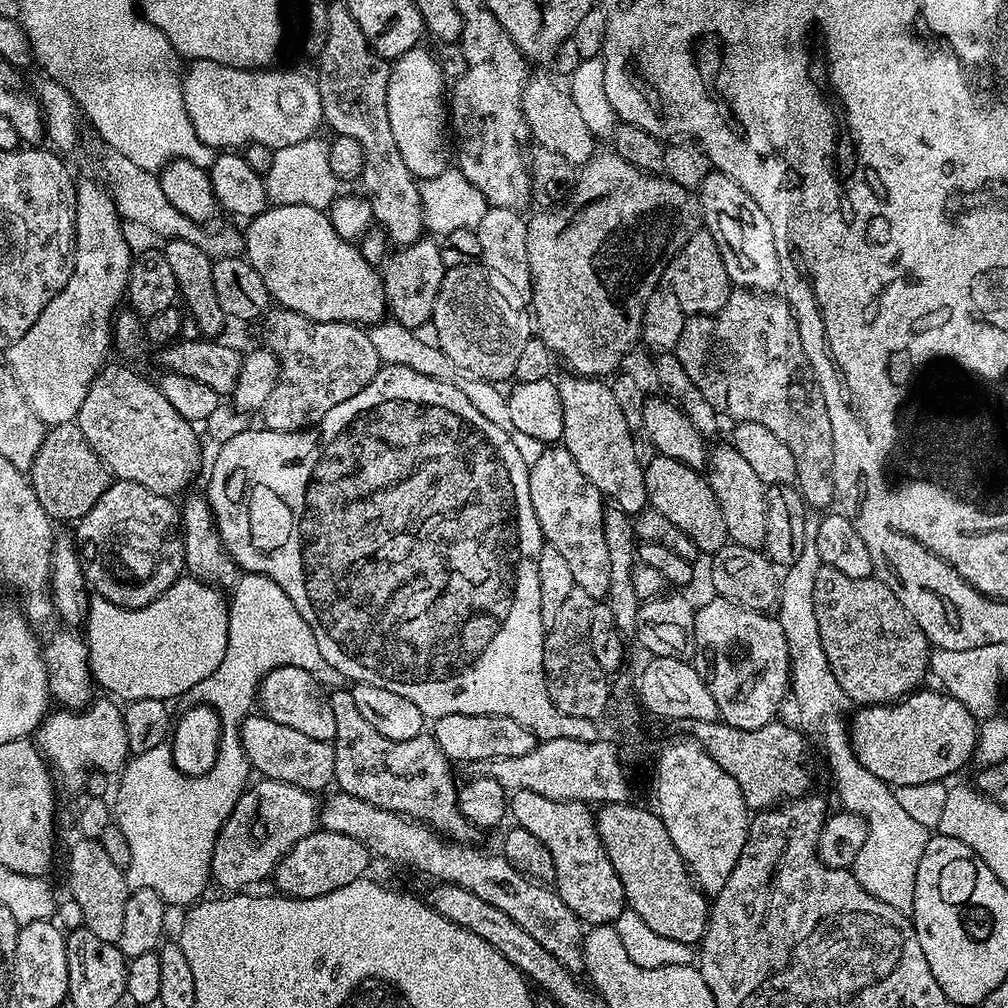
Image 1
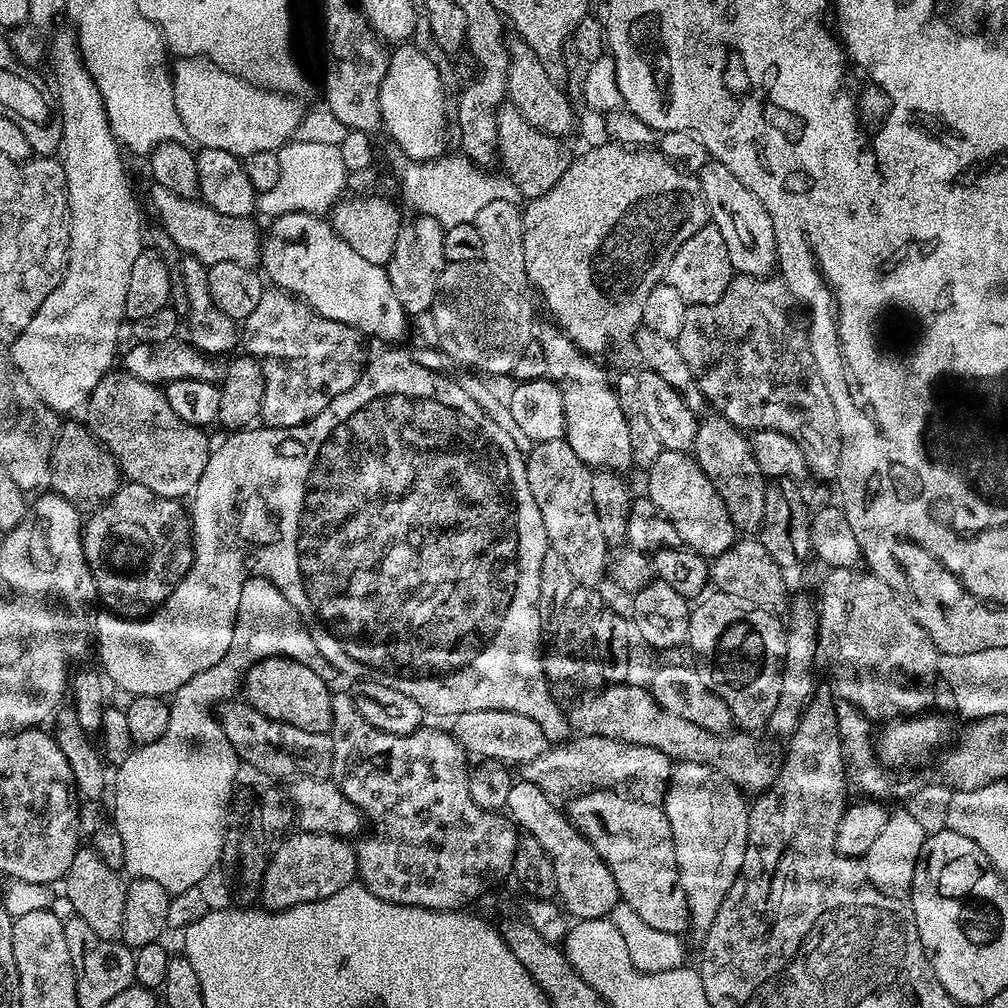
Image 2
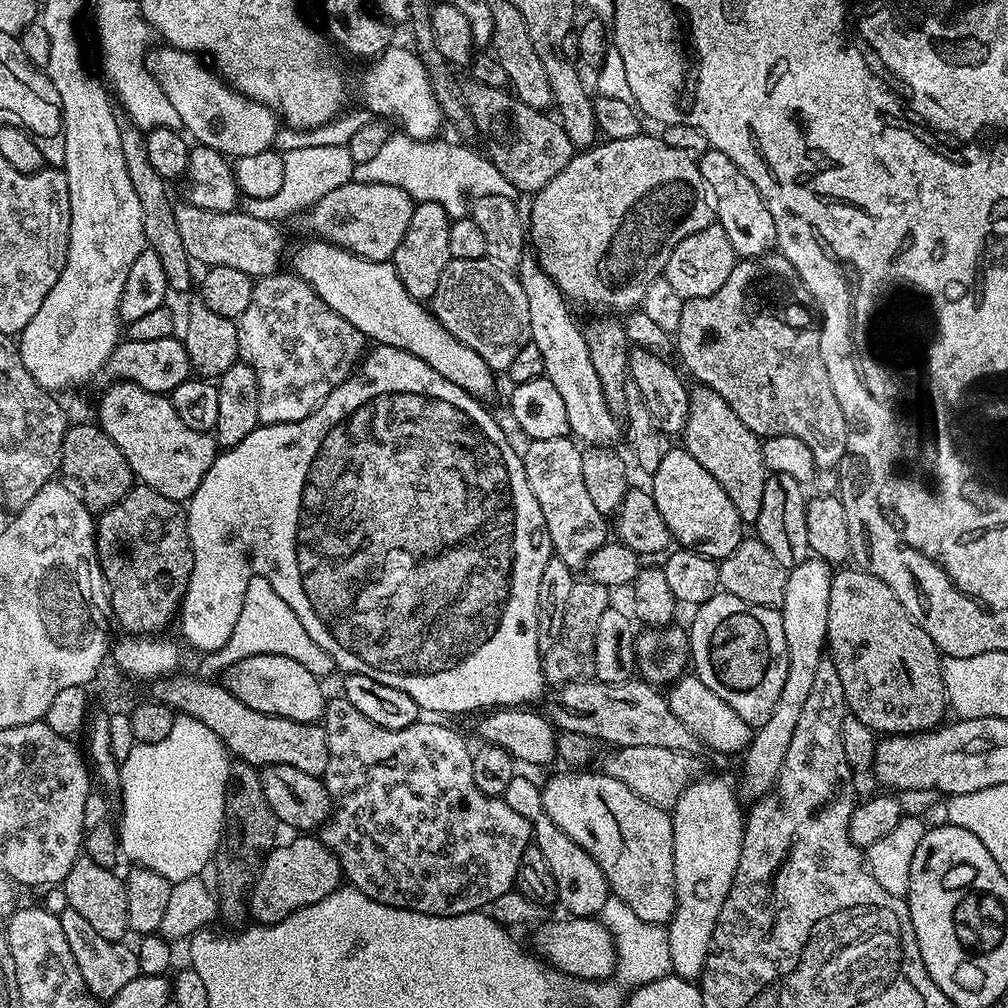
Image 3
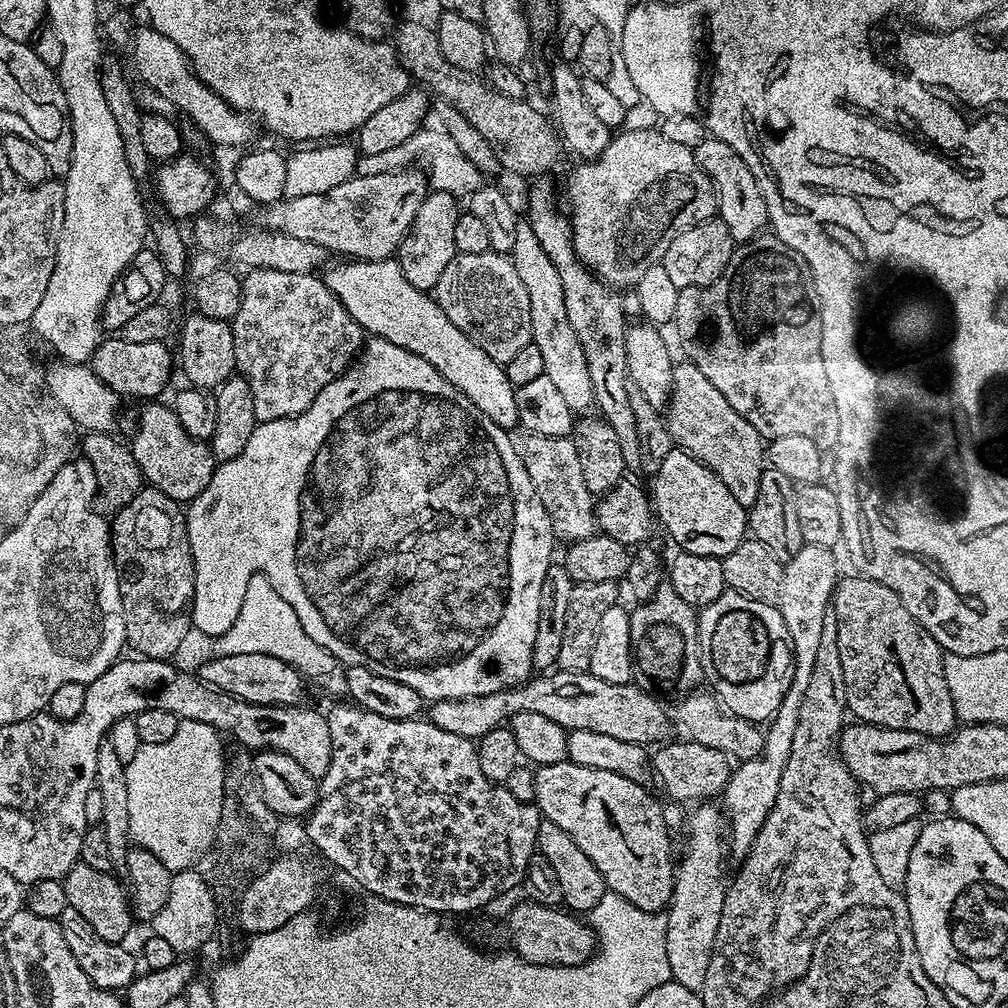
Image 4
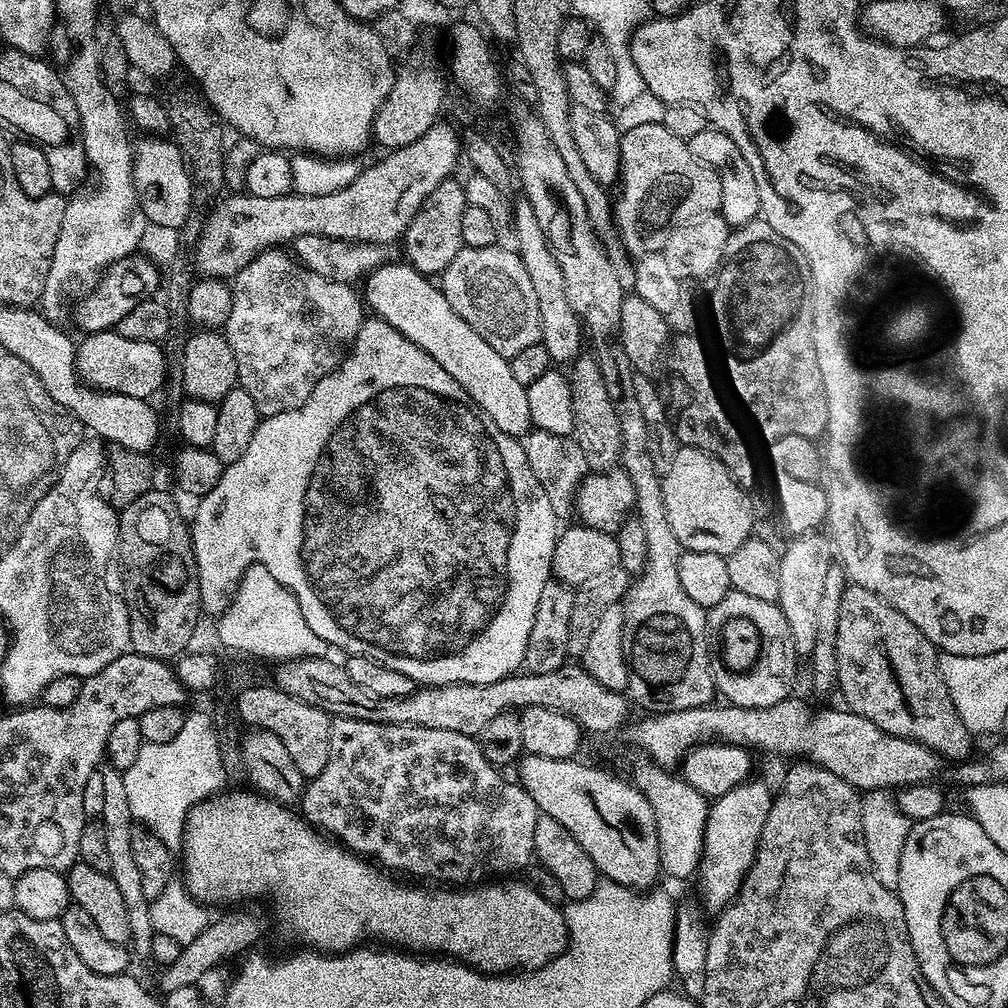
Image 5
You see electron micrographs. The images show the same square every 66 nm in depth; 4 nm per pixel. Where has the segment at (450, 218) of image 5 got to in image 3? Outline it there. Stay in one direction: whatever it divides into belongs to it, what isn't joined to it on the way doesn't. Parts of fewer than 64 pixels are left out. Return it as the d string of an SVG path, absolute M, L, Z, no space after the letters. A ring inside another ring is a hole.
M426 201L417 203L412 209L410 226L406 226L406 234L402 242L398 242L398 250L394 250L391 264L396 268L396 274L402 286L405 287L406 294L413 296L415 300L421 302L431 301L434 290L438 286L438 278L442 278L442 270L447 266L450 259L450 217L446 210L434 202Z

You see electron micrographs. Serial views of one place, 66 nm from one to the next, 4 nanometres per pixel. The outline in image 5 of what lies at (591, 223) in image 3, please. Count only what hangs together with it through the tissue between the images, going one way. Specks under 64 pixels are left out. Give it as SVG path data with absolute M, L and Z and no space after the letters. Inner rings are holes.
M633 123L629 128L629 132L625 131L620 138L620 178L618 181L620 193L614 196L614 221L622 248L625 248L632 255L632 258L639 258L651 252L661 251L666 246L666 238L670 238L670 234L678 226L686 226L691 220L697 220L700 216L710 216L719 213L720 203L722 202L722 182L710 165L703 164L701 160L694 158L694 154L690 154L688 141L670 134L670 130L666 130L664 123L644 126L638 126Z

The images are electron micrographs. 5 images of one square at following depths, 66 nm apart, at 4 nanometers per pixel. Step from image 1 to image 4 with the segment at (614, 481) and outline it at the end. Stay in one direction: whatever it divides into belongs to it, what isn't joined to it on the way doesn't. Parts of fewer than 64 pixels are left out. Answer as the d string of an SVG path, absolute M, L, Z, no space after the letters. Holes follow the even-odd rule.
M520 218L516 221L514 250L510 253L510 259L514 270L518 270L518 278L522 278L522 286L526 286L526 295L530 298L532 343L536 344L539 352L542 353L544 375L550 378L550 382L554 382L554 386L562 393L566 406L570 406L574 414L587 413L595 405L596 395L594 386L590 382L590 370L586 366L586 354L582 354L582 342L578 342L578 334L574 334L574 326L570 326L570 318L566 315L566 294L562 294L562 278L558 278L558 270L554 270L554 262L550 262L546 250L542 250L538 238L534 238L534 230L528 225L527 219Z

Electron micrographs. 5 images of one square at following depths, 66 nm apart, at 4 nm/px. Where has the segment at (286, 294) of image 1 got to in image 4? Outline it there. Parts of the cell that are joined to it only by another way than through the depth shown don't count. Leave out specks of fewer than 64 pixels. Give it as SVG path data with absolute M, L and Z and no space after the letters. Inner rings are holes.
M349 259L340 263L344 264L333 263L323 273L324 285L335 294L338 302L342 302L342 306L346 306L350 318L354 318L354 322L358 322L358 326L364 329L369 337L386 338L386 342L394 342L394 346L402 346L402 350L410 350L426 358L426 362L430 362L430 366L434 366L434 370L438 370L438 374L442 374L446 382L462 390L462 394L466 394L466 398L470 398L470 402L474 402L474 406L478 406L478 410L482 410L482 414L486 414L486 418L490 418L490 422L494 422L498 427L512 430L512 427L515 429L519 425L517 389L504 372L504 365L490 358L490 354L486 354L482 346L478 346L469 336L462 334L462 330L458 330L458 326L454 326L454 322L446 318L446 314L429 293L419 292L414 286L410 286L410 282L406 282L399 259Z

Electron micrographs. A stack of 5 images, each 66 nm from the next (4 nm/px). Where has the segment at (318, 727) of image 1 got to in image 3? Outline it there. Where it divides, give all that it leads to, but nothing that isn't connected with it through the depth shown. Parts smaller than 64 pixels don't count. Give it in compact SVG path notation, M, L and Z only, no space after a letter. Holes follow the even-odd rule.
M254 654L234 662L222 673L222 683L227 692L234 694L238 702L258 710L258 714L270 714L278 718L290 718L292 722L314 724L324 719L326 695L321 677L310 674L302 662L286 658L282 654Z

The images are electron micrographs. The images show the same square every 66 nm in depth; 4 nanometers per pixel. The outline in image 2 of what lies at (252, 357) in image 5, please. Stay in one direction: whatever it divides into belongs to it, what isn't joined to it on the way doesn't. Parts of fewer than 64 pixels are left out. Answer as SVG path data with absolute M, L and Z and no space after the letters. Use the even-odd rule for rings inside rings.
M275 286L258 298L258 306L242 321L242 348L255 356L264 372L260 420L266 428L305 424L338 394L350 390L364 373L365 337L357 328L320 316L303 300Z

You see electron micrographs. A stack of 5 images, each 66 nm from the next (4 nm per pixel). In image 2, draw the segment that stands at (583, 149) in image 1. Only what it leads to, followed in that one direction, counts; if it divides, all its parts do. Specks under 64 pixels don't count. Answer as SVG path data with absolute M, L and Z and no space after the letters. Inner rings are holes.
M512 34L507 37L508 45L508 95L507 99L515 107L526 122L539 131L559 138L568 138L572 127L576 124L576 112L568 101L561 85L546 74L546 66L538 59L538 54L526 46L519 36Z

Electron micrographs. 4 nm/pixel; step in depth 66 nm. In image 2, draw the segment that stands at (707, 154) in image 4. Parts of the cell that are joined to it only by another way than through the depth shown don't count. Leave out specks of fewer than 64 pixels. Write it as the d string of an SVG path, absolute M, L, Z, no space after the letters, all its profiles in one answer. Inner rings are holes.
M709 158L701 166L698 179L702 186L704 201L708 207L711 223L722 230L722 238L726 242L726 250L730 250L730 262L733 269L742 276L768 276L777 267L776 239L774 238L774 222L770 222L770 214L760 199L750 191L722 162Z

